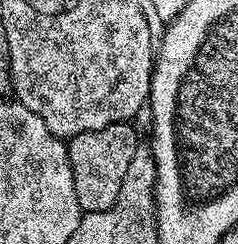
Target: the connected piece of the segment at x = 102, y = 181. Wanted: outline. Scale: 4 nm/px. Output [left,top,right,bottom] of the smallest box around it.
[68,123,139,212]

